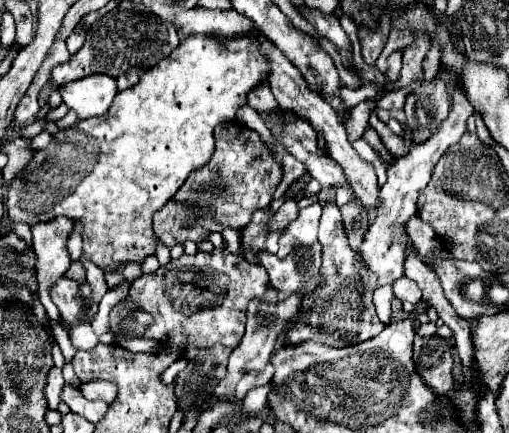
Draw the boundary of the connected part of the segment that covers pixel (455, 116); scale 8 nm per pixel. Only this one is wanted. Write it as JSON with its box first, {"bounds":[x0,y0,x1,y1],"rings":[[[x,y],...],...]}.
{"bounds":[356,85,474,287],"rings":[[[456,85],[450,115],[442,121],[442,125],[438,127],[436,135],[426,139],[422,145],[414,145],[414,149],[410,149],[408,155],[398,157],[388,167],[388,181],[380,189],[382,209],[378,209],[376,221],[372,223],[372,227],[366,233],[366,239],[362,241],[362,245],[356,251],[360,255],[360,259],[362,259],[362,263],[366,265],[366,269],[378,277],[376,287],[394,283],[396,279],[400,279],[404,275],[404,249],[406,249],[406,239],[408,239],[406,223],[408,223],[408,219],[412,215],[416,215],[418,193],[428,185],[428,181],[432,177],[432,169],[438,163],[438,159],[446,153],[446,149],[450,145],[454,145],[454,143],[458,143],[460,137],[466,133],[466,121],[468,121],[468,117],[472,113],[474,113],[472,103],[468,101],[468,97],[462,91],[462,87]]]}

